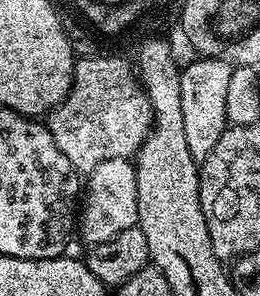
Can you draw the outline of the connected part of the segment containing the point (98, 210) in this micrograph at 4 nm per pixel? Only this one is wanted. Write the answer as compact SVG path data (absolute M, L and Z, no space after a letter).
M109 159L102 162L89 173L87 180L78 218L78 232L88 242L87 245L110 241L116 234L137 225L138 195L134 164L130 160Z

